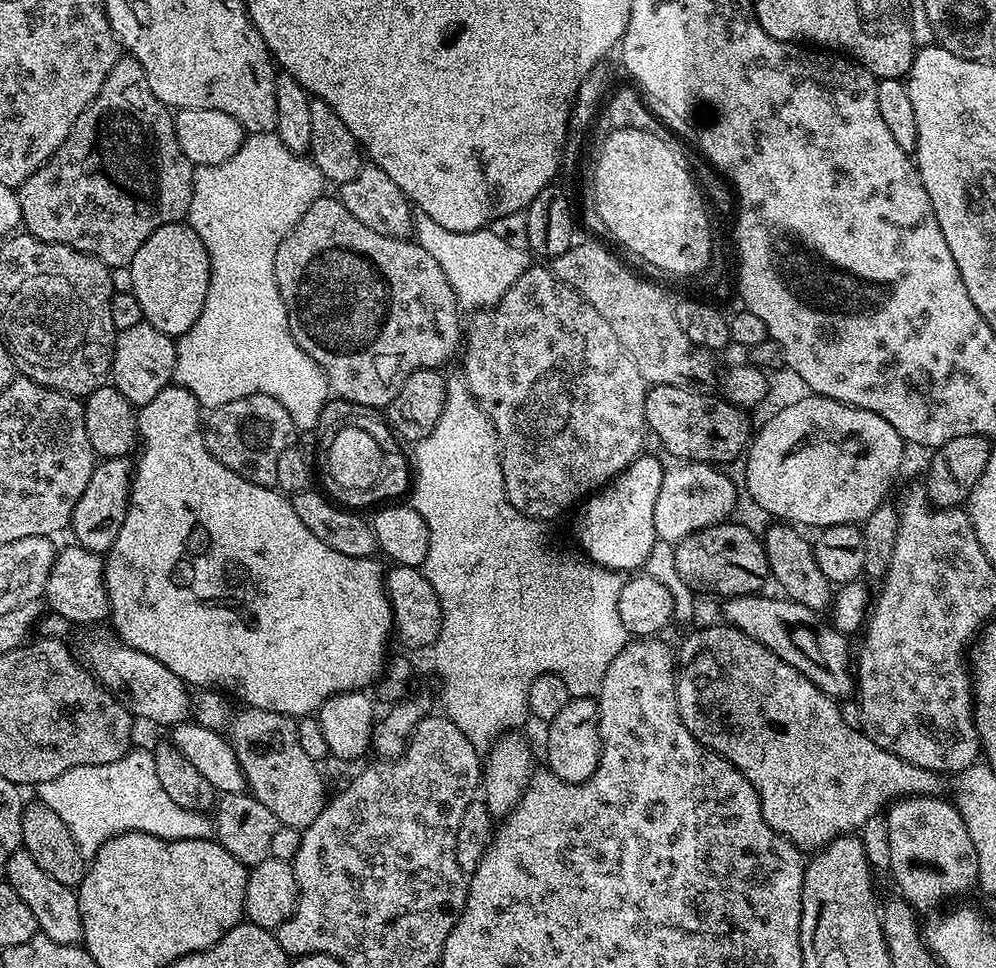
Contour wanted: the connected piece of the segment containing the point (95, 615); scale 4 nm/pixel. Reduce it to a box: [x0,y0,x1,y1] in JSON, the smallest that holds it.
[43,546,110,626]

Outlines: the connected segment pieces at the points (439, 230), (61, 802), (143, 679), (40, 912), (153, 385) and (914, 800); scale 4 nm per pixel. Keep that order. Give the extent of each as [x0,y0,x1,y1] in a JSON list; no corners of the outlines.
[[414,214,530,309],[38,750,215,858],[80,630,193,726],[2,850,83,944],[110,322,176,406],[887,796,978,909]]

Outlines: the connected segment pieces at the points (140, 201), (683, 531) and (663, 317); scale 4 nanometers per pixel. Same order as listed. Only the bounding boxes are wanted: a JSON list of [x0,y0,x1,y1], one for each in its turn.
[[20,55,194,269],[654,462,738,542],[550,240,717,386]]

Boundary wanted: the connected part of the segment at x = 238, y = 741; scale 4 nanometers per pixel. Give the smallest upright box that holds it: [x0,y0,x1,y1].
[232,707,326,830]

